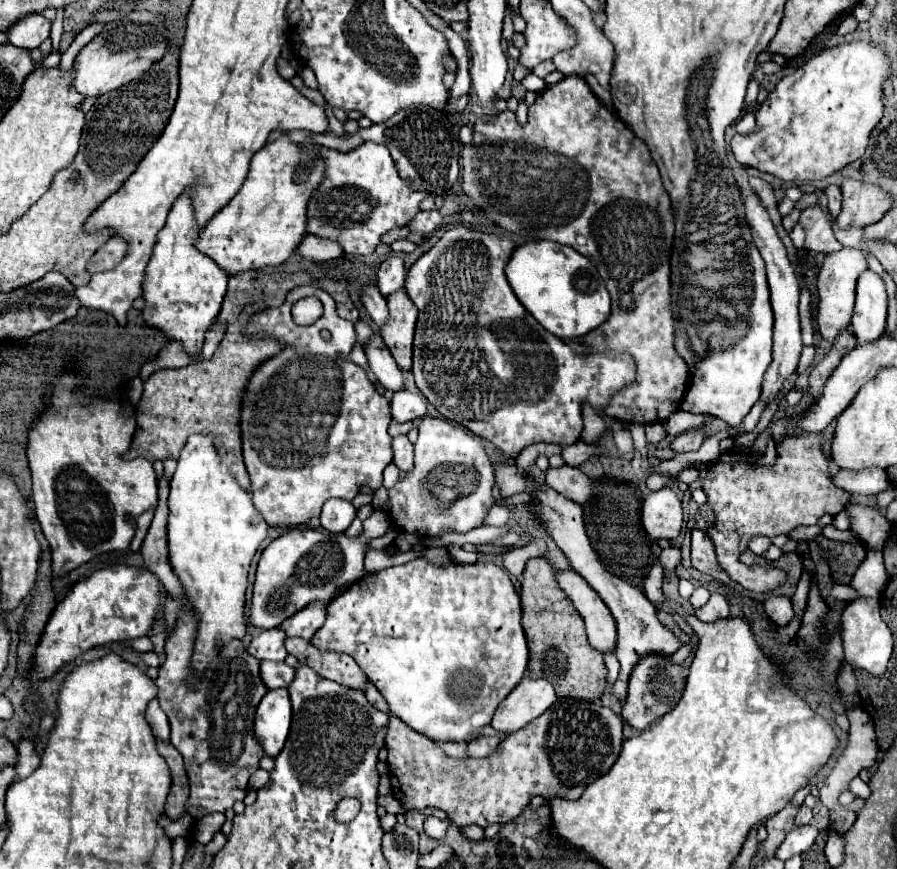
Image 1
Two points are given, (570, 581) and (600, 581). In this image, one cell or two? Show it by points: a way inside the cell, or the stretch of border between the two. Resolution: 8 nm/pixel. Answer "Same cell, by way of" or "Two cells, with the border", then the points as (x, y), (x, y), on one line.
Two cells, with the border (571, 569), (588, 582), (598, 593), (598, 596), (602, 598), (604, 604), (608, 606), (610, 612), (612, 612), (618, 631), (618, 641), (614, 652)

